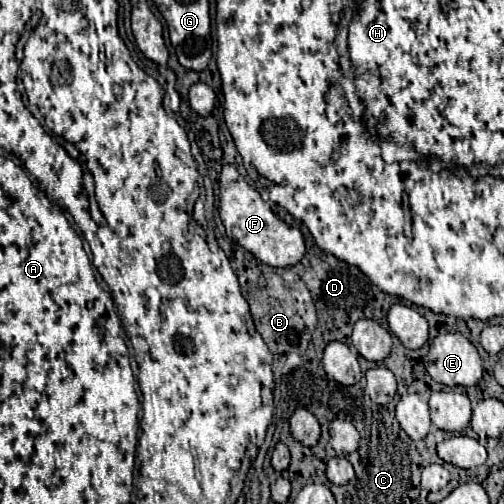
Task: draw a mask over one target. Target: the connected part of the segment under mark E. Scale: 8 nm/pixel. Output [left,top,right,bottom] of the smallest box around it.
[424,333,482,385]

